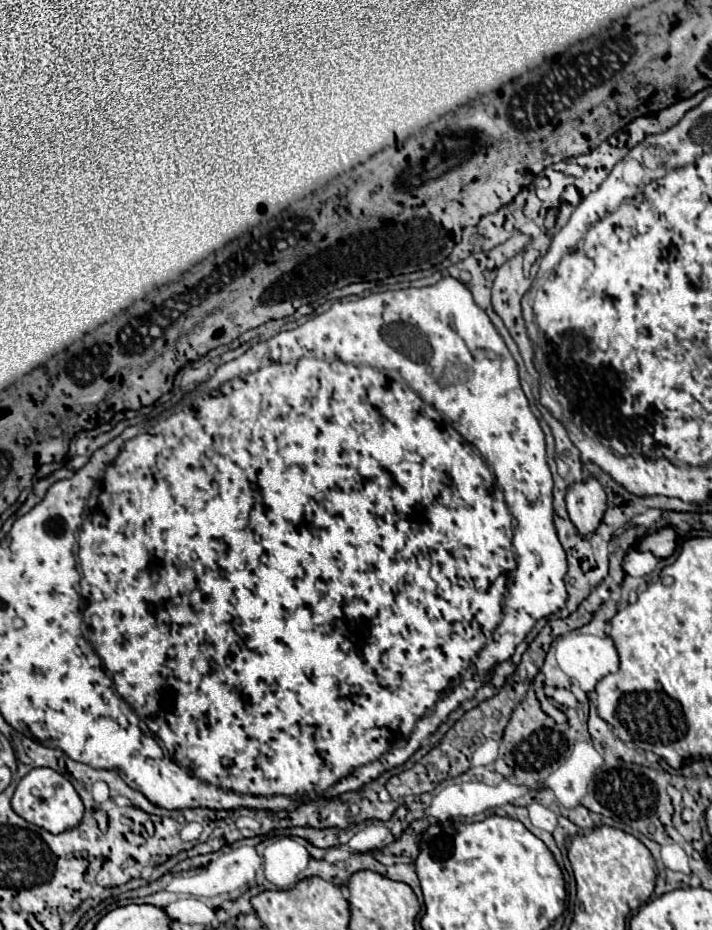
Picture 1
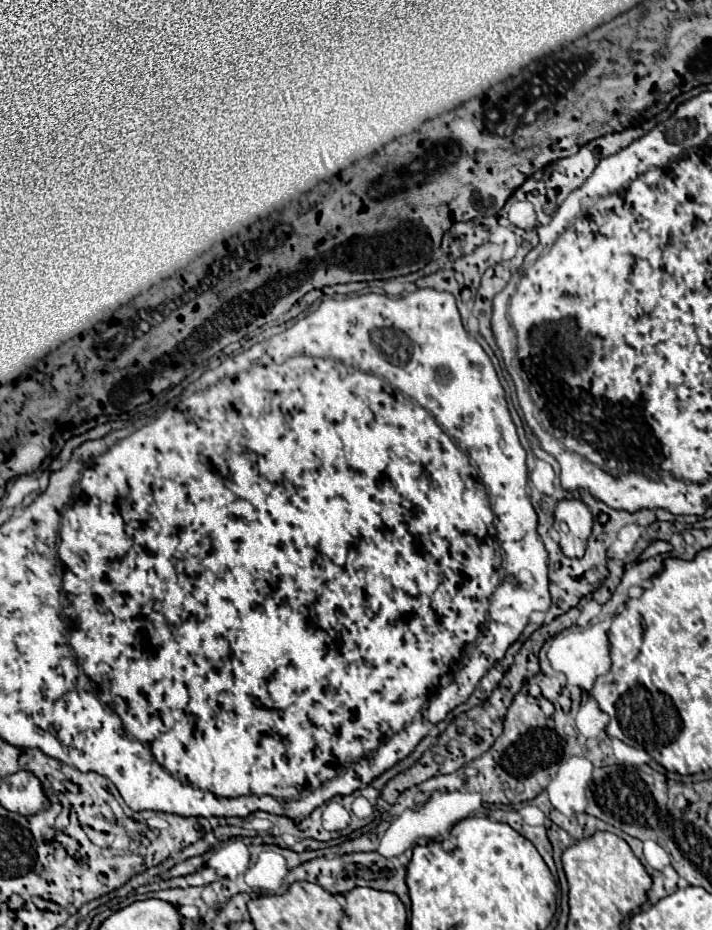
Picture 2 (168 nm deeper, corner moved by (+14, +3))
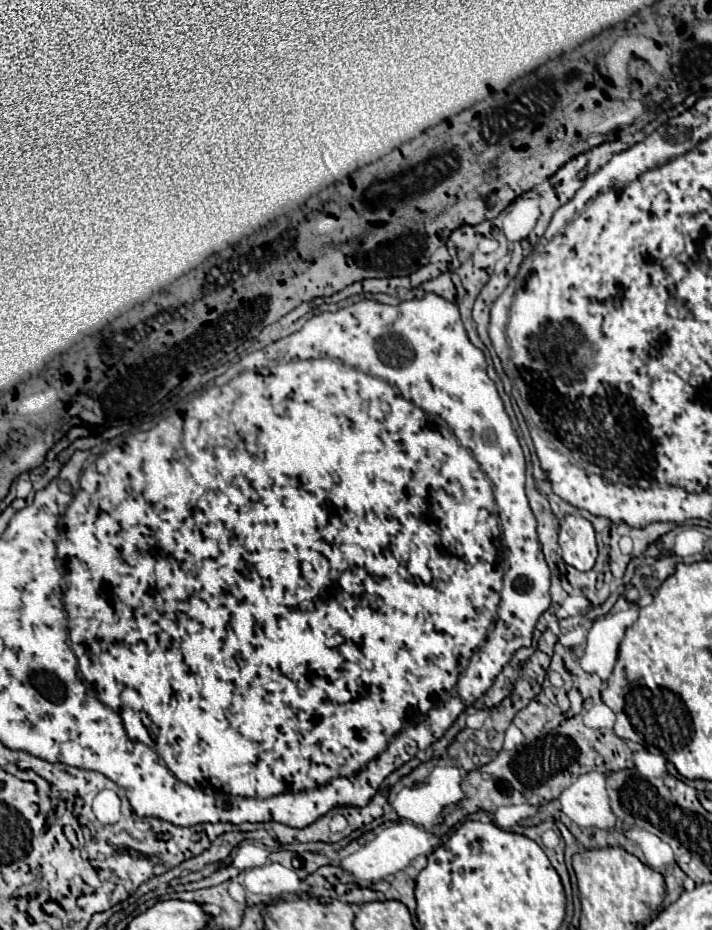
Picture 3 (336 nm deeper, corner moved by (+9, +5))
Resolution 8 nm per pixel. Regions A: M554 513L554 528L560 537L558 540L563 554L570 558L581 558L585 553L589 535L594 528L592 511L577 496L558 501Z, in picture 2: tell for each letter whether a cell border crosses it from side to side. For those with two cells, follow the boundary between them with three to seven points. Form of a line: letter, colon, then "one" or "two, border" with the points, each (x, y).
A: one

